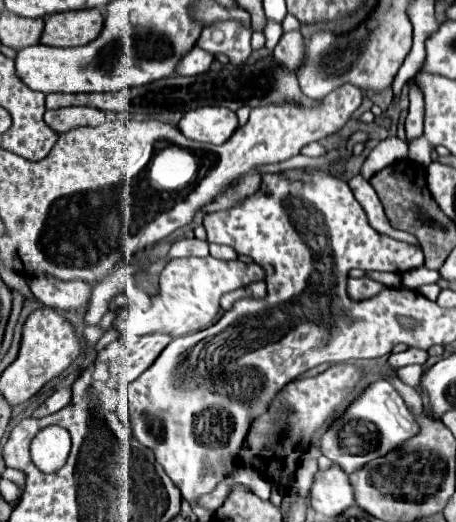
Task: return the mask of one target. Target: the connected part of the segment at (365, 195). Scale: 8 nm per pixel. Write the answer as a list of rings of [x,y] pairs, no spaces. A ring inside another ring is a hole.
[[[357,174],[357,176],[353,176],[347,184],[349,184],[351,192],[355,194],[357,202],[359,202],[359,204],[363,206],[363,210],[367,212],[369,224],[371,224],[377,232],[387,234],[387,236],[397,238],[397,240],[411,242],[411,244],[415,244],[415,246],[420,248],[419,244],[417,244],[417,240],[415,240],[411,234],[405,234],[405,232],[399,232],[399,230],[391,228],[391,224],[389,224],[389,220],[387,220],[387,216],[385,216],[385,212],[383,212],[383,204],[381,204],[381,200],[377,198],[377,194],[375,194],[373,186],[369,184],[369,180],[365,180],[361,174]]]

